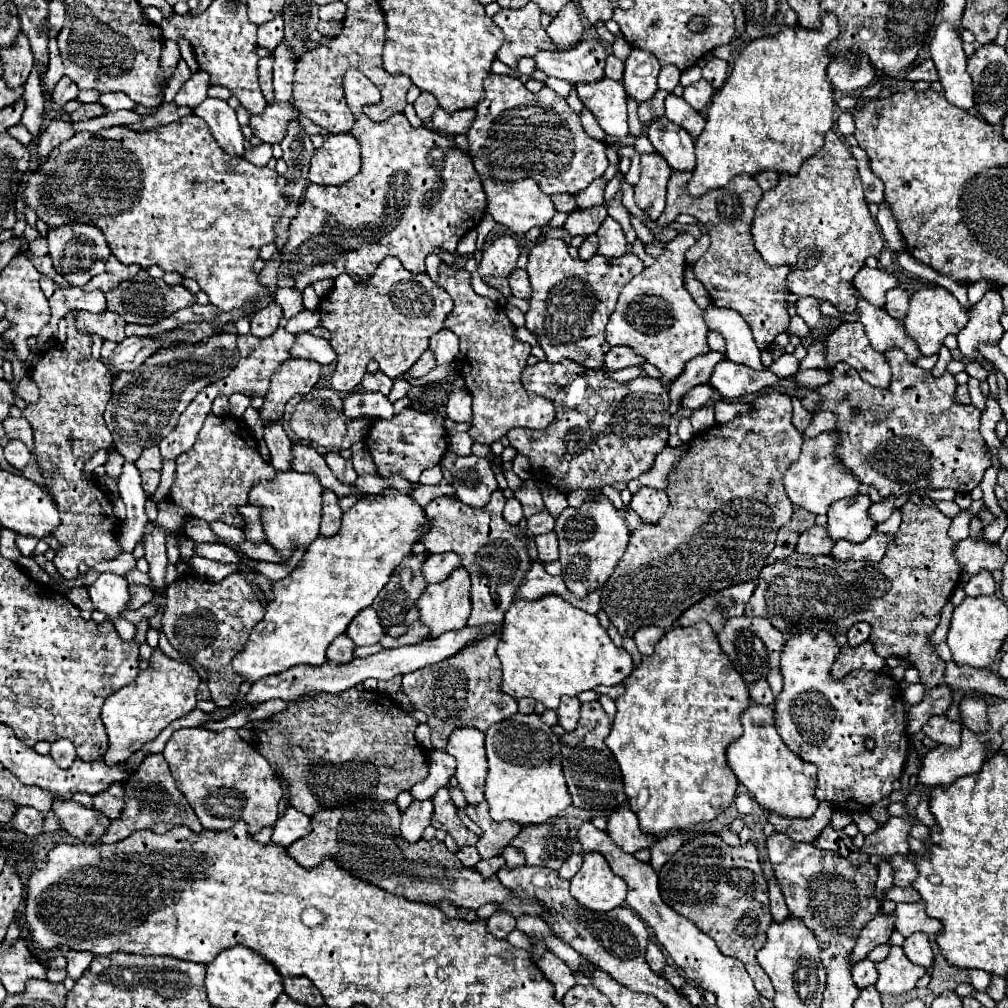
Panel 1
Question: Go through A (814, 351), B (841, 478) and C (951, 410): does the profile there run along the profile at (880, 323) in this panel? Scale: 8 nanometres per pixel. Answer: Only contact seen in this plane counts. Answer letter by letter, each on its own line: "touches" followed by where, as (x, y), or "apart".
A: apart
B: apart
C: touches (902, 350)

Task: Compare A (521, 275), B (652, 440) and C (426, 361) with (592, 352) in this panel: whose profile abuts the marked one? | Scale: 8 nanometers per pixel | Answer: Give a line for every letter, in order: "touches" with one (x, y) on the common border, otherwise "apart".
A: touches (529, 283)
B: touches (564, 359)
C: apart

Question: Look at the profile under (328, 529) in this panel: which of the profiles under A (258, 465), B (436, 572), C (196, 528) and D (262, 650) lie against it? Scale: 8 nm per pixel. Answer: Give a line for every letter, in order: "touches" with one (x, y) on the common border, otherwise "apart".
A: apart
B: apart
C: apart
D: touches (338, 529)

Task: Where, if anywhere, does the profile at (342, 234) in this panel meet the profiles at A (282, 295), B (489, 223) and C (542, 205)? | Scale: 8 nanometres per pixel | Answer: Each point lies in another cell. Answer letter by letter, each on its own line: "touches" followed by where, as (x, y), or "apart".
A: touches (290, 287)
B: touches (480, 220)
C: touches (484, 193)

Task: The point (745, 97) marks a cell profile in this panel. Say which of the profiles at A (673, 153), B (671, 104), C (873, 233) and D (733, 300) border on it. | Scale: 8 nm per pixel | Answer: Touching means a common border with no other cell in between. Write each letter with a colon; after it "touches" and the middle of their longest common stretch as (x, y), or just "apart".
A: touches (695, 155)
B: touches (703, 128)
C: touches (808, 157)
D: touches (714, 189)

